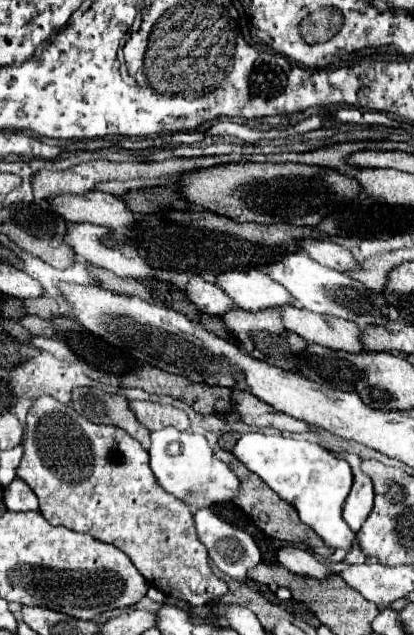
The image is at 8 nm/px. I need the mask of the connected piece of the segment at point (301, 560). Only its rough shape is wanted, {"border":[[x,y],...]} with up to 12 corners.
{"border":[[287,543],[277,551],[283,567],[325,579],[331,571],[311,553]]}

